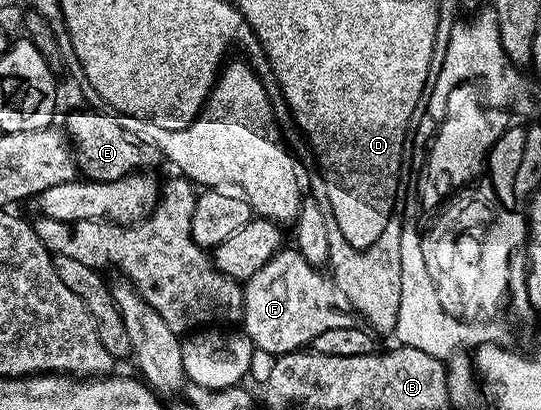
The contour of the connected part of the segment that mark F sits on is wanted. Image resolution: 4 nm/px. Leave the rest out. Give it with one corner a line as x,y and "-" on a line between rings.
294,247
281,248
244,286
242,329
262,354
283,355
311,346
322,331
354,324
354,310
346,295
323,268
306,263

